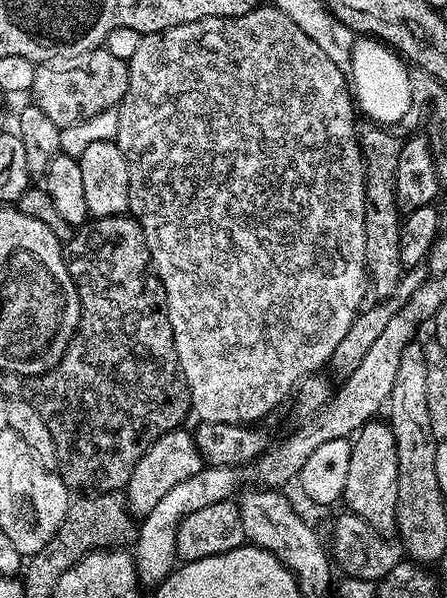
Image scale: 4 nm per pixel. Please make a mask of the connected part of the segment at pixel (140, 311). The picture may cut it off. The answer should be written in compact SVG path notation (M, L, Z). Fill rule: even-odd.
M129 214L113 215L104 217L97 221L90 221L81 229L71 234L69 243L65 244L64 254L66 257L66 268L72 277L72 281L78 290L80 305L82 306L82 320L78 322L78 333L75 335L70 347L64 353L64 357L58 362L58 375L50 379L50 403L42 407L46 411L46 419L50 419L48 433L52 433L52 441L56 445L58 454L57 474L61 475L66 486L74 493L101 493L103 491L121 492L127 481L132 477L132 469L148 453L148 449L164 433L177 431L183 426L186 414L191 414L190 390L186 379L182 376L182 366L178 363L178 354L174 348L174 334L166 308L166 294L164 285L158 280L158 272L154 270L150 261L150 250L148 241L144 237L144 229L139 225L137 219Z

